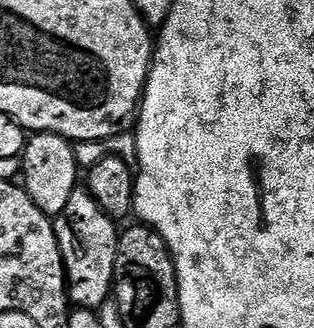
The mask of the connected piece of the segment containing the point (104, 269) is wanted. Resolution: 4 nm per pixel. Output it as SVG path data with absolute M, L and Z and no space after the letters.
M79 187L72 191L68 207L53 218L58 246L66 268L66 287L71 306L98 311L112 297L114 268L120 229L115 218L102 210L100 203L92 199L89 189Z

